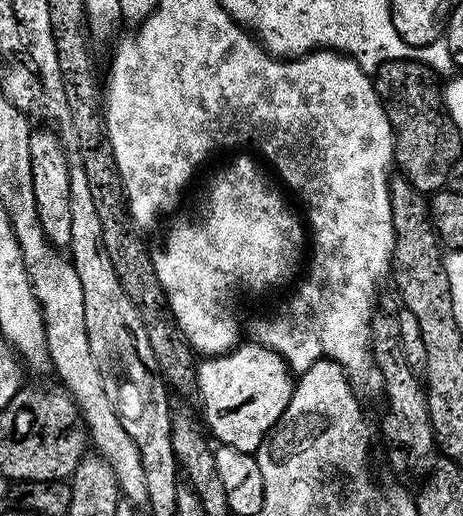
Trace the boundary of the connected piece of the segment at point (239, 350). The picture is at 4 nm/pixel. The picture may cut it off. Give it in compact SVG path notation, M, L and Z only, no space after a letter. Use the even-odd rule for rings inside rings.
M259 343L244 344L237 344L235 349L227 353L205 356L196 366L196 388L198 398L200 397L201 403L204 404L202 421L207 432L215 440L217 437L220 445L229 445L243 453L255 454L264 437L274 427L274 423L278 423L278 419L286 411L292 398L294 377L288 362L280 354Z

